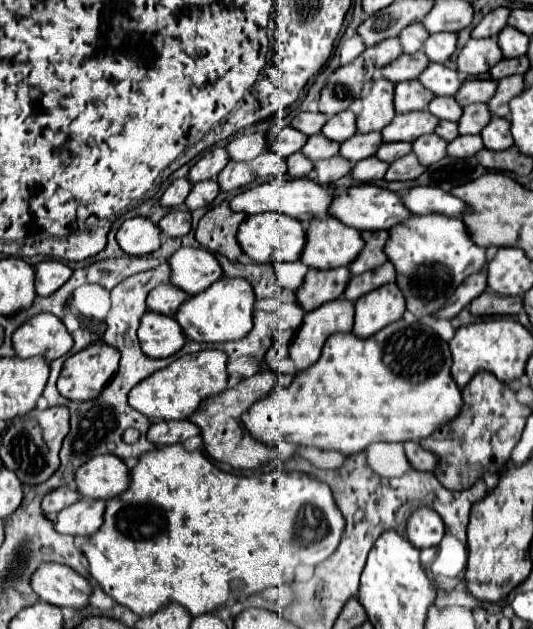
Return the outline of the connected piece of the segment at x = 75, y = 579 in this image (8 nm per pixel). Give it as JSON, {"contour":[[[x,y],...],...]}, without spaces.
{"contour":[[[44,562],[38,572],[32,574],[30,586],[42,602],[68,606],[74,610],[86,606],[92,592],[92,586],[84,576],[58,562]]]}

